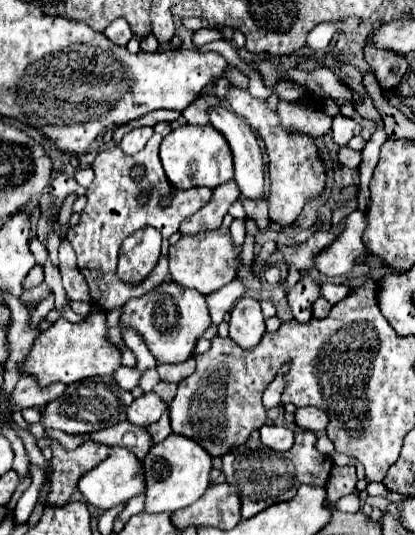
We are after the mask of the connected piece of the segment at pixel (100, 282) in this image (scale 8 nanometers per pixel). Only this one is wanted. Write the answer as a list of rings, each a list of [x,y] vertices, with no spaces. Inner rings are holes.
[[[154,134],[148,140],[146,148],[142,148],[136,156],[124,154],[118,146],[98,152],[98,156],[92,164],[92,170],[96,176],[86,194],[88,206],[80,214],[82,216],[80,224],[76,228],[72,228],[66,236],[72,242],[72,248],[76,250],[78,270],[88,284],[92,302],[104,310],[120,308],[126,304],[126,300],[144,296],[146,292],[154,290],[168,278],[168,238],[178,232],[178,226],[182,224],[182,220],[190,218],[194,212],[198,212],[212,196],[210,188],[182,190],[182,192],[174,192],[172,204],[168,208],[160,208],[160,204],[158,204],[160,196],[170,194],[170,184],[166,180],[162,162],[158,158],[160,142],[162,142],[162,136]],[[134,164],[142,164],[146,170],[146,176],[140,182],[130,178],[130,170]],[[142,194],[148,194],[148,202],[144,202],[144,204],[140,204]],[[146,226],[154,226],[156,230],[162,232],[160,260],[158,260],[156,268],[152,270],[152,276],[148,276],[148,280],[144,280],[144,284],[124,284],[116,272],[118,248],[124,242],[124,238],[128,238],[132,232],[146,228]]]

